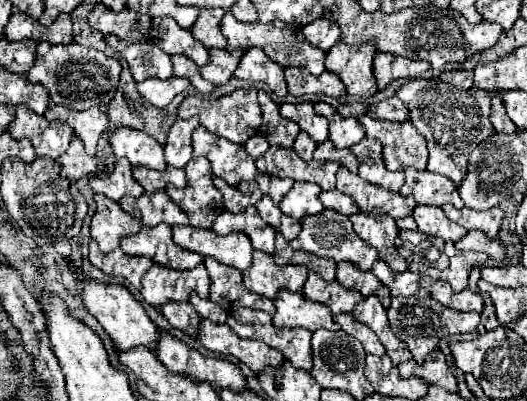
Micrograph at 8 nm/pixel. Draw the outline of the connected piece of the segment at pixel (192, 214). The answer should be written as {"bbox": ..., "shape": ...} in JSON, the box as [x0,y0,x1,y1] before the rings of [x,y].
{"bbox":[165,159,225,229],"shape":[[[191,159],[185,167],[185,173],[185,187],[165,187],[165,191],[187,213],[189,225],[209,229],[221,211],[225,211],[221,193],[213,185],[213,171],[209,161]]]}

